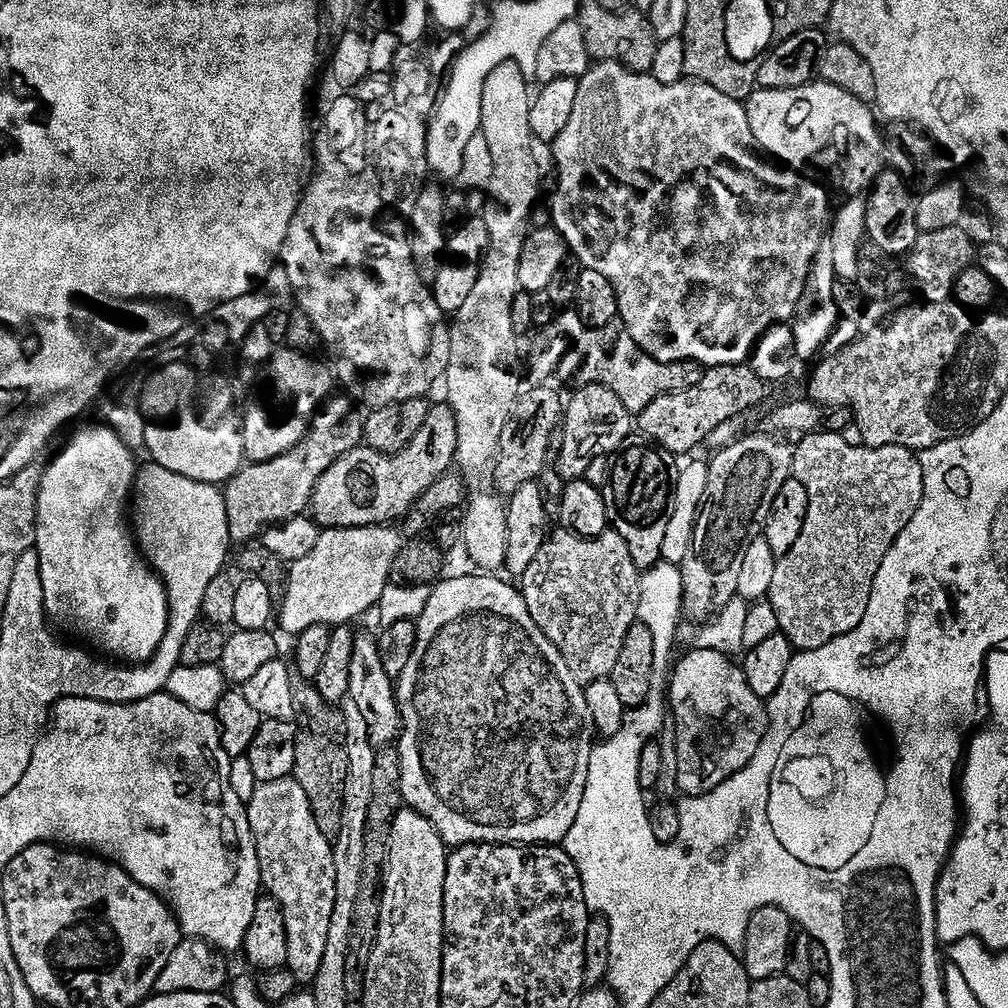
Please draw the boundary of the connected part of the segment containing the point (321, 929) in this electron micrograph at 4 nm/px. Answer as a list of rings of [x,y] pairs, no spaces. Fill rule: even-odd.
[[[294,778],[259,785],[246,807],[256,843],[263,891],[282,906],[286,923],[287,969],[299,985],[311,985],[322,966],[334,914],[333,841],[322,834],[310,798],[306,798],[306,790],[302,790]]]

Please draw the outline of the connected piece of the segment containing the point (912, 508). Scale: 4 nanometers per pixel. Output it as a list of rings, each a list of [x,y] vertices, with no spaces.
[[[821,430],[805,438],[801,444],[795,445],[792,453],[792,476],[798,482],[802,482],[802,486],[806,486],[806,494],[810,494],[810,510],[806,514],[802,534],[798,534],[798,542],[794,542],[790,554],[779,557],[776,561],[774,583],[770,585],[767,599],[774,606],[774,612],[778,614],[780,631],[792,643],[793,649],[809,652],[810,650],[818,650],[818,646],[826,646],[826,642],[834,642],[834,638],[842,638],[842,634],[850,634],[850,630],[854,630],[860,625],[862,618],[866,618],[866,610],[870,606],[870,598],[874,590],[874,578],[878,578],[878,570],[882,566],[890,546],[894,546],[898,534],[902,534],[902,530],[906,530],[910,518],[914,518],[918,506],[922,506],[924,468],[920,465],[919,455],[910,448],[903,448],[902,446],[855,448],[844,441],[843,435]]]

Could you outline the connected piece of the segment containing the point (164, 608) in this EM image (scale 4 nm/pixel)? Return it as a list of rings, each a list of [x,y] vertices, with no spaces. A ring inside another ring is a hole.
[[[112,428],[82,429],[57,454],[52,465],[43,469],[34,545],[42,574],[44,611],[49,621],[61,633],[73,632],[89,640],[93,649],[101,648],[96,650],[109,652],[104,654],[132,666],[152,659],[168,629],[168,592],[164,581],[150,570],[130,527],[130,497],[138,471],[135,458],[134,452],[122,444]]]

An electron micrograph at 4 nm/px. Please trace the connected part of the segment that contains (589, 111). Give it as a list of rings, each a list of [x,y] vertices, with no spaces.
[[[607,62],[593,63],[585,76],[580,77],[579,81],[578,98],[574,101],[574,111],[570,113],[570,122],[566,122],[566,130],[562,130],[562,134],[558,134],[558,138],[554,141],[554,148],[556,148],[556,197],[552,200],[551,223],[564,235],[564,240],[568,243],[571,255],[573,257],[577,256],[584,268],[598,270],[598,274],[604,275],[605,278],[610,278],[610,286],[614,286],[614,290],[618,294],[618,306],[620,307],[619,323],[624,324],[626,330],[630,330],[630,338],[634,338],[634,342],[638,342],[638,346],[642,346],[642,350],[646,350],[646,354],[658,358],[658,362],[686,362],[687,360],[693,360],[708,368],[730,366],[731,364],[748,364],[753,348],[755,348],[760,337],[766,334],[766,330],[770,330],[775,324],[788,324],[800,308],[800,303],[806,290],[806,282],[812,273],[812,264],[816,261],[818,250],[826,243],[826,233],[830,228],[830,208],[828,212],[829,189],[815,179],[805,178],[799,172],[793,172],[783,166],[777,166],[767,155],[762,154],[754,138],[754,130],[750,130],[750,118],[748,117],[747,107],[741,101],[734,98],[726,98],[726,94],[722,94],[719,90],[714,90],[714,86],[706,86],[705,84],[697,84],[695,82],[663,84],[655,80],[650,74],[631,72],[629,68],[623,68],[620,64],[609,64]]]

